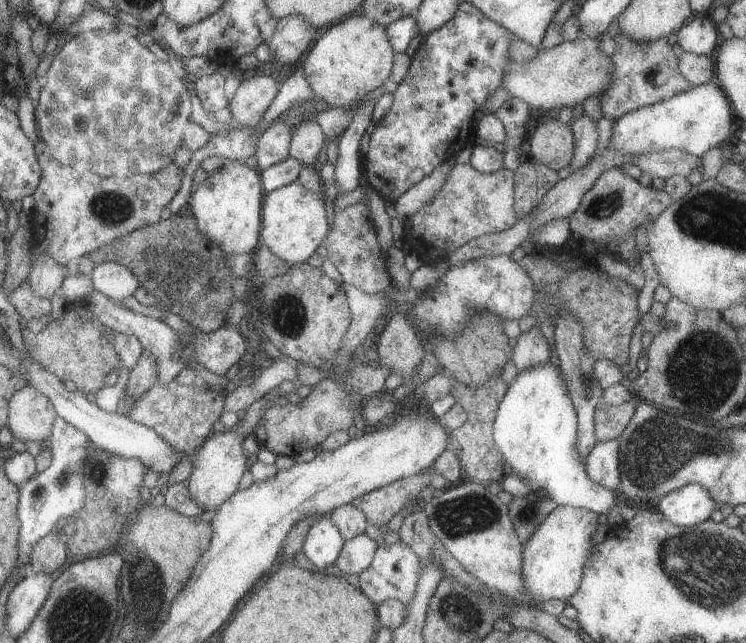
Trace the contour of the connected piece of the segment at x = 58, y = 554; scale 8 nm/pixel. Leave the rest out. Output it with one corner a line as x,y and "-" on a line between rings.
55,531
49,532
33,545
30,552
29,572
51,574
65,562
68,555
65,538
55,534

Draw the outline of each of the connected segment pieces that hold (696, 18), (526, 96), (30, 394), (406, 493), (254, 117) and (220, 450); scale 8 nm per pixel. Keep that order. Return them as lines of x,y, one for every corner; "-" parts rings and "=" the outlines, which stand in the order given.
693,15
676,32
676,43
684,52
710,56
717,46
717,31
709,15
=
581,37
563,41
547,50
539,50
534,59
523,65
510,60
500,88
532,108
553,110
581,105
590,96
603,94
612,84
613,63
611,57
599,48
599,43
599,38
=
24,386
8,402
6,426
17,440
46,444
56,412
49,399
33,387
=
421,472
415,473
355,497
350,503
363,512
367,523
379,526
411,504
425,484
=
257,74
242,80
234,95
228,100
229,112
237,127
256,127
265,109
277,94
277,80
=
265,397
255,399
246,408
242,422
239,422
234,428
224,429
222,432
213,432
209,438
205,439
196,454
192,456
192,469
188,477
189,483
187,484
188,495
203,510
217,508
237,490
239,478
241,478
241,474
245,470
249,470
251,462
251,458
248,457
244,450
243,440
261,420
265,409
268,409
273,404

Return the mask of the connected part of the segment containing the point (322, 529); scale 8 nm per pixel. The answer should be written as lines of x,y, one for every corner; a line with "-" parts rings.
319,517
307,529
302,552
311,562
314,570
323,572
338,557
344,540
337,527
328,517

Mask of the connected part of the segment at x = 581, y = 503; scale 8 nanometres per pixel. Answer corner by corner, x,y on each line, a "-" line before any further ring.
550,361
514,376
498,404
492,439
507,471
516,472
519,479
529,480
533,490
543,489
556,506
581,507
599,515
624,502
617,491
589,480
576,451
576,412
559,366

